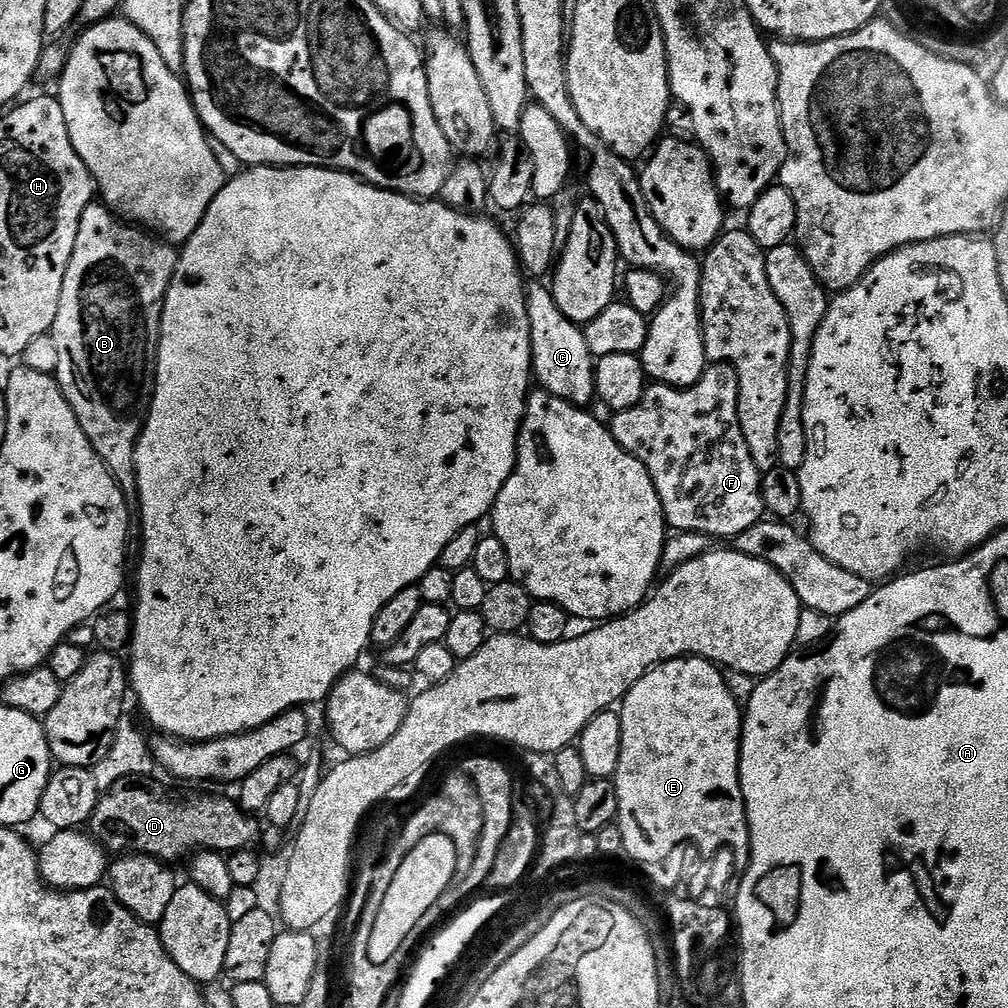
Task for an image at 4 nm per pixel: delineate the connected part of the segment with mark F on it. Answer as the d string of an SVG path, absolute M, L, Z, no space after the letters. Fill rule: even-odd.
M713 363L702 374L699 382L689 388L671 388L665 384L649 383L644 389L642 398L634 407L630 410L617 412L611 418L613 419L610 420L613 438L631 456L638 458L638 462L642 462L642 466L646 466L646 470L654 482L654 490L658 490L658 498L662 502L662 510L664 511L664 523L669 529L676 532L697 532L709 538L715 538L715 536L734 538L738 534L742 534L742 530L750 530L750 526L754 526L758 521L765 519L766 513L762 502L762 490L760 489L762 474L758 470L758 466L754 466L754 458L750 458L750 446L746 446L746 438L742 438L742 426L738 422L738 374L731 363Z

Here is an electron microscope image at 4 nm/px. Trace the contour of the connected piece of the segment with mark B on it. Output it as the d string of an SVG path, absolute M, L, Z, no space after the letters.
M103 203L88 204L82 214L82 222L78 226L78 238L74 242L74 254L70 258L70 266L66 270L66 278L62 282L62 298L58 302L58 318L50 333L58 345L58 370L54 375L60 384L62 394L66 394L66 402L70 402L90 446L94 446L98 458L102 458L102 462L108 468L108 473L116 479L116 483L119 484L125 497L128 498L136 496L136 443L144 429L144 422L148 418L148 408L152 405L152 393L156 387L156 351L160 345L160 319L168 287L172 285L172 279L176 273L177 259L178 252L173 245L125 222Z

